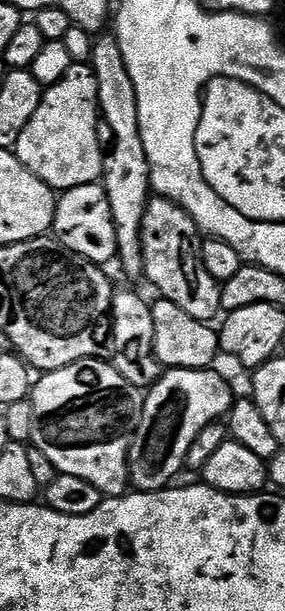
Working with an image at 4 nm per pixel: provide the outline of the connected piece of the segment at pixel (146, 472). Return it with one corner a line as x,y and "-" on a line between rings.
169,369
147,391
142,420
128,453
128,476
137,491
155,492
171,487
172,477
185,469
190,444
198,440
202,428
221,421
231,410
234,393
227,380
214,371

